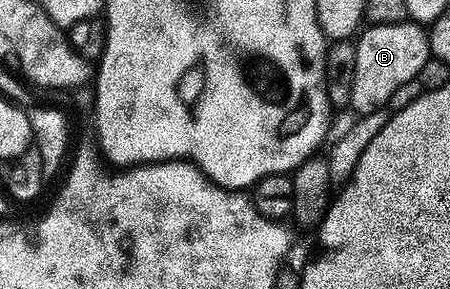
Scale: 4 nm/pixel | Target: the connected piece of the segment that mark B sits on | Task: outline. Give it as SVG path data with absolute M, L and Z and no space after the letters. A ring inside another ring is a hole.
M412 20L382 26L366 25L355 45L355 84L351 88L349 106L357 109L358 115L388 107L395 91L407 84L407 80L411 80L411 76L415 76L431 57L426 27Z

